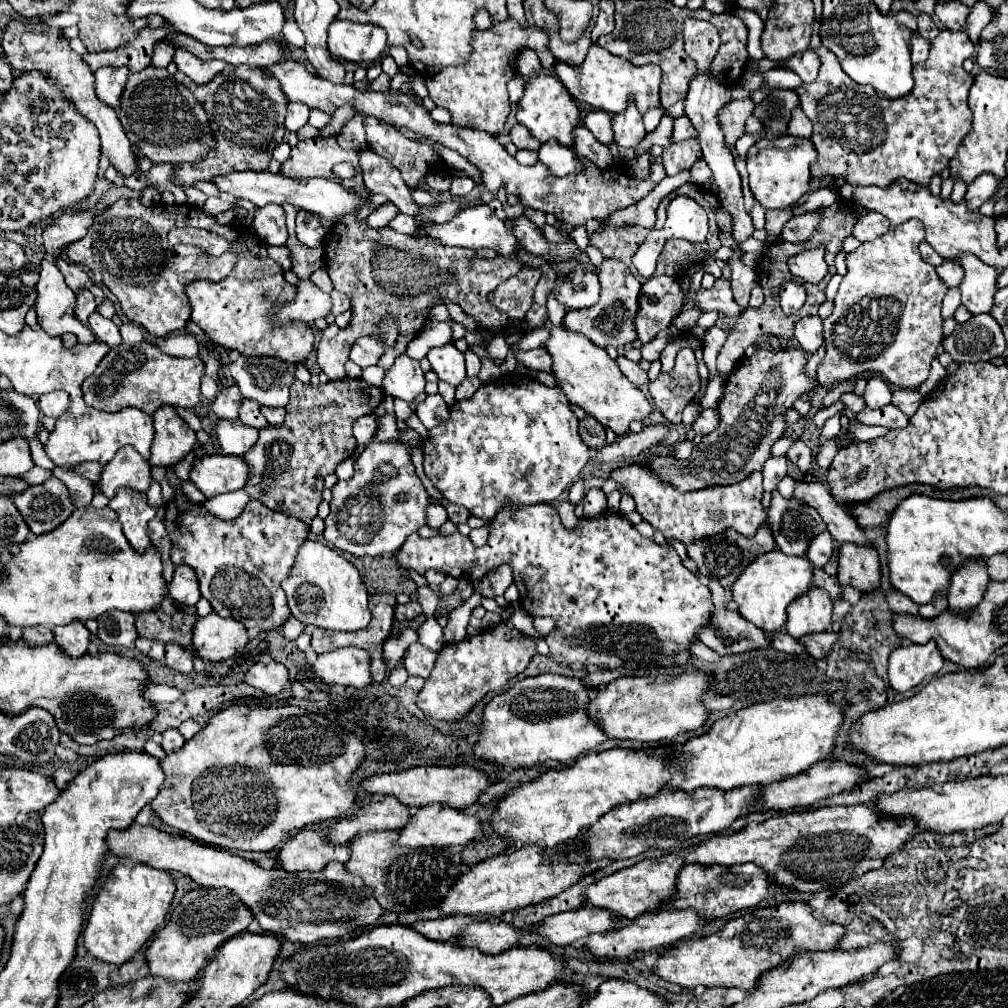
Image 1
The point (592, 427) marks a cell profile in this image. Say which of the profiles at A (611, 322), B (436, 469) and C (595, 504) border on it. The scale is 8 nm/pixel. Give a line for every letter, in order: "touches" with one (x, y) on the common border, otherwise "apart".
A: apart
B: touches (582, 439)
C: apart

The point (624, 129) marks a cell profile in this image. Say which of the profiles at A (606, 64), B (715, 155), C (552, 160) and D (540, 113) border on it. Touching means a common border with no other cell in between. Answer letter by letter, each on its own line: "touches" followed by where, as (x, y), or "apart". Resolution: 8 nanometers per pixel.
A: touches (626, 107)
B: apart
C: apart
D: apart

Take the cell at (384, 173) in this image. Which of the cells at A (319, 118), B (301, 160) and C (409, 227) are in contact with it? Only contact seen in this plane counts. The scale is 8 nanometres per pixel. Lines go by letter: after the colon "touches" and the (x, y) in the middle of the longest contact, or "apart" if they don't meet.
A: apart
B: touches (361, 174)
C: touches (409, 215)

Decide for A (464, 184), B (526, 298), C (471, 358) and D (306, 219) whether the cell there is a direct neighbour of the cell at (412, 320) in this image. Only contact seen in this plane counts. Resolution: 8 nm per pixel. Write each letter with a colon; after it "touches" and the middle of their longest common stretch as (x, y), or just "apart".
A: apart
B: touches (534, 287)
C: apart
D: touches (325, 237)

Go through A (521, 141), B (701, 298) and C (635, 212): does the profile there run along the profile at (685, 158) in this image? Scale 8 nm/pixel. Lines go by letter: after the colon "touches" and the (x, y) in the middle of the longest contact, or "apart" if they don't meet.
A: apart
B: apart
C: touches (677, 173)

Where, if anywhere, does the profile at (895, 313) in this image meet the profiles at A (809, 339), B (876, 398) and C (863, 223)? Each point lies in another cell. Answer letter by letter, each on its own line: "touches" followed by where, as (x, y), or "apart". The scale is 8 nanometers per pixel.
A: touches (823, 331)
B: touches (880, 378)
C: touches (877, 237)

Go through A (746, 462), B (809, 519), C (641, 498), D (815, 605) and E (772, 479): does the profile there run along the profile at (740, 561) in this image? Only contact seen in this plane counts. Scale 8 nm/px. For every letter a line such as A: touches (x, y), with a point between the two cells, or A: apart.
A: apart
B: touches (772, 534)
C: touches (733, 530)
D: apart
E: apart

